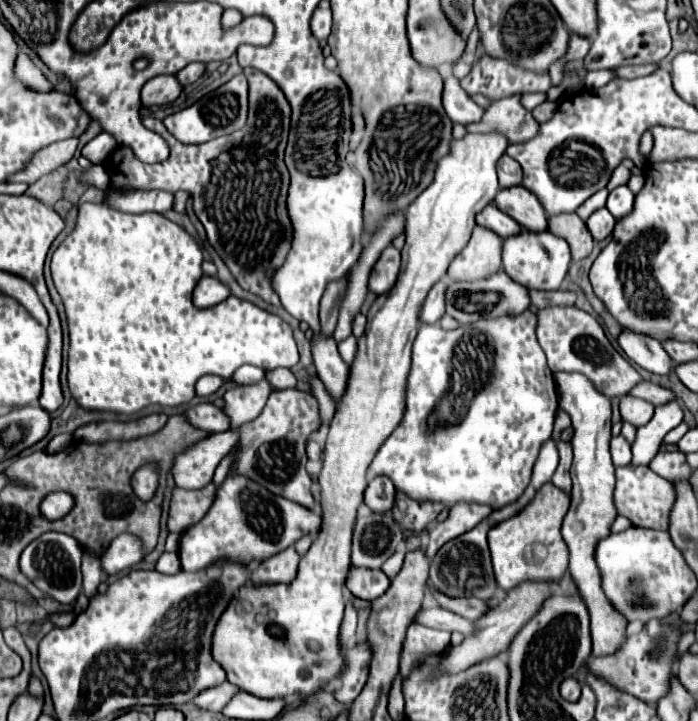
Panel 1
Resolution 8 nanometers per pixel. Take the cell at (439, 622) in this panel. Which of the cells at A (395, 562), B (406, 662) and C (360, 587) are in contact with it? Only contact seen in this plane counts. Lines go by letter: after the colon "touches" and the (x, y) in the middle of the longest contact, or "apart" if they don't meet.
A: apart
B: touches (432, 627)
C: apart

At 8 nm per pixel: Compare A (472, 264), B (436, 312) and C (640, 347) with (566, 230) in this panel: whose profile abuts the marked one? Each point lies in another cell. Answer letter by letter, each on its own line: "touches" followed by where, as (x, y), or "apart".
A: apart
B: apart
C: apart

